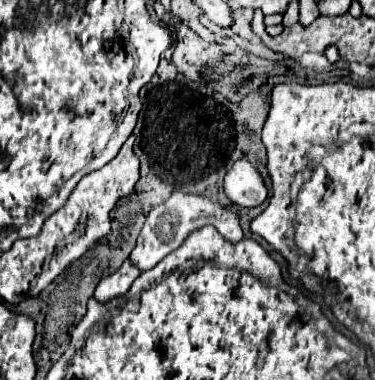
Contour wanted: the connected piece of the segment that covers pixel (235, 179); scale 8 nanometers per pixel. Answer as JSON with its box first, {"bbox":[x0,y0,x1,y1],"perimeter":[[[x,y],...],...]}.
{"bbox":[223,159,267,207],"perimeter":[[[245,159],[235,161],[235,165],[227,171],[223,189],[229,201],[239,207],[255,207],[267,199],[265,181],[257,173],[257,169]]]}

